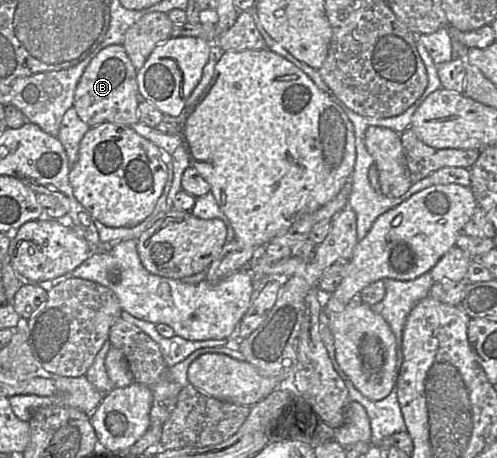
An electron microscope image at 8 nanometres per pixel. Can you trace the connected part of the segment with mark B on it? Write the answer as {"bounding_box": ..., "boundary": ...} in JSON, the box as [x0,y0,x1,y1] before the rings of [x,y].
{"bounding_box":[73,45,143,127],"boundary":[[[110,45],[98,52],[84,70],[75,90],[73,107],[79,118],[90,127],[103,123],[132,126],[139,122],[138,105],[143,99],[139,98],[137,71],[122,45]]]}

